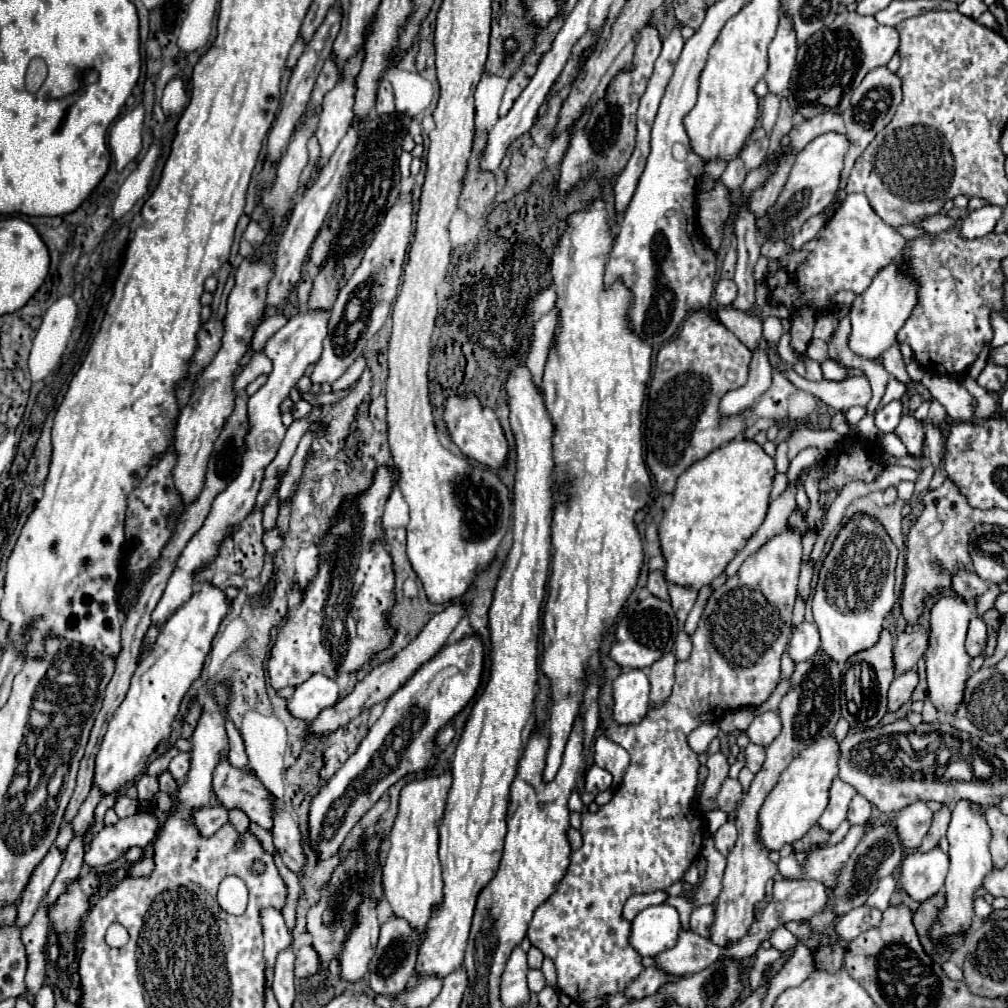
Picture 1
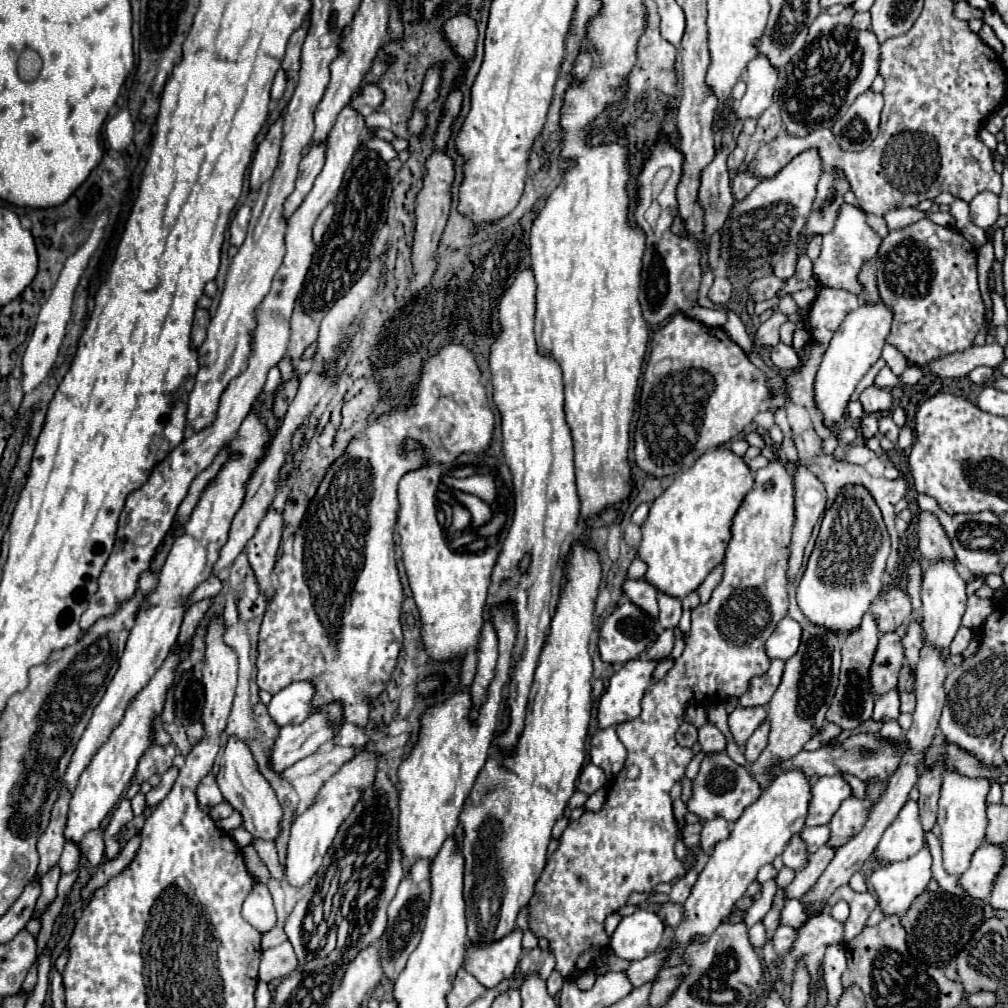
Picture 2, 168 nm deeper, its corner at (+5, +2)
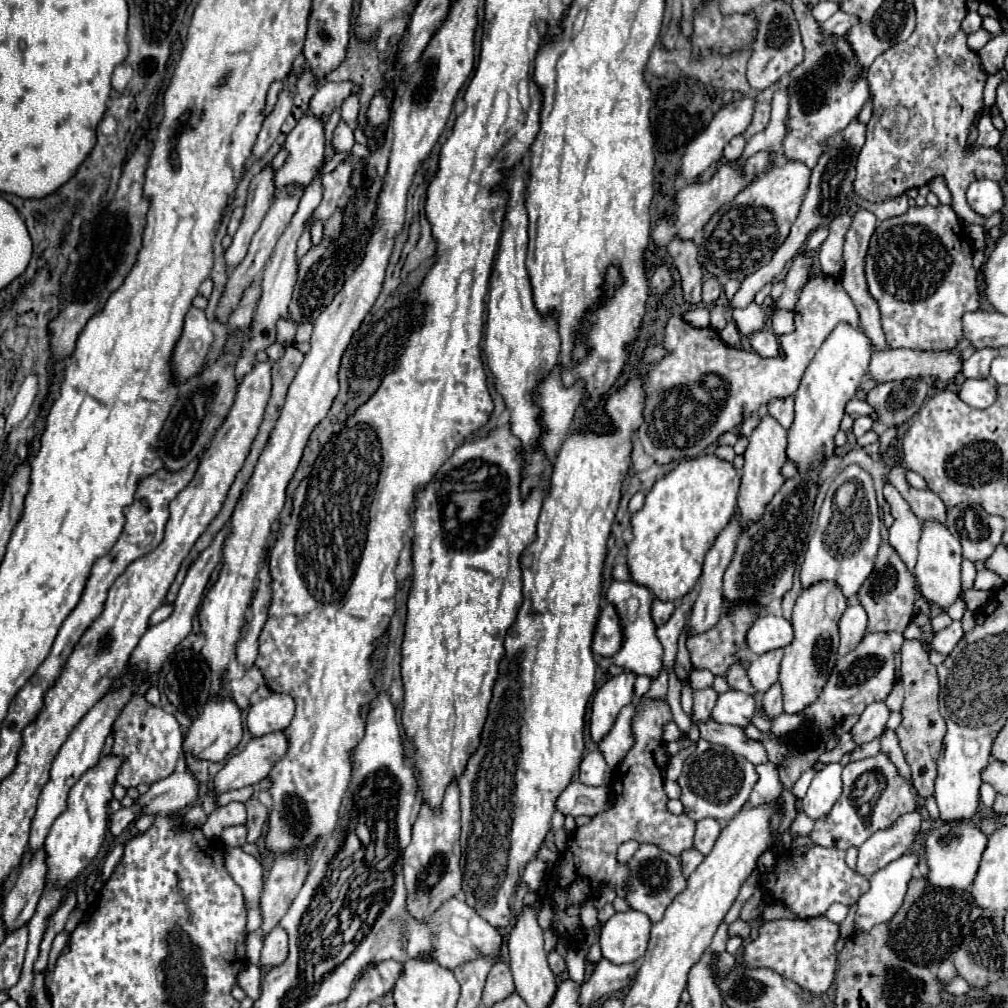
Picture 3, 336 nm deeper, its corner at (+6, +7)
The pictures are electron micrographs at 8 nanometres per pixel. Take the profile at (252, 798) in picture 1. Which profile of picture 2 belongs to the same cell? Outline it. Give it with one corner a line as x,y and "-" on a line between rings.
206,775
202,779
202,783
196,787
196,791
198,791
200,807
214,807
218,803
226,803
226,799
216,783
216,775

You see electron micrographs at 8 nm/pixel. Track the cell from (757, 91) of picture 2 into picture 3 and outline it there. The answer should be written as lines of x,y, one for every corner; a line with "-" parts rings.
743,96
739,100
733,100
731,104
723,106
715,118
711,120
711,124
707,126
705,132
701,132
685,150
685,154
681,156
681,166
679,166
679,172
677,176
683,178
685,182
695,182
709,166
717,164
721,160
721,152
723,152
723,146
733,138
733,136
739,136
747,130
747,126
751,124
751,116
753,116
753,106
755,106
755,98
753,96

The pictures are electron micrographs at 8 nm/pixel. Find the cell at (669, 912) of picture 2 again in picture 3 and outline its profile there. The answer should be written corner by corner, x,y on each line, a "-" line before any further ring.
641,844
639,850
629,858
629,880
627,880
627,904
633,910
639,910
649,916
651,922
659,922
663,918
665,908
673,902
673,898
685,890
685,878
681,874
681,862
677,856
671,856
669,852
657,848
655,844

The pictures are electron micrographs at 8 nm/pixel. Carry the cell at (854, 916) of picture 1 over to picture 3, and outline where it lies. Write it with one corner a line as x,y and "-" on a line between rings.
825,916
765,922
759,930
759,936
743,948
743,964
747,968
771,968
777,974
797,982
803,990
811,994
823,994
829,990
837,970
837,938
839,926

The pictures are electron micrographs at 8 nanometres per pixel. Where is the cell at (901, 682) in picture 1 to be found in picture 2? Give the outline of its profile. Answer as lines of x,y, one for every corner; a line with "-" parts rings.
892,689
876,697
874,715
872,715
876,721
886,723
890,719
898,719
898,715
900,715
900,691
898,689

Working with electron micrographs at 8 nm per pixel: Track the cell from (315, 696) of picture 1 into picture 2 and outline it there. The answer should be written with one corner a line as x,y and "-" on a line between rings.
294,681
282,691
278,691
268,703
268,713
278,727
302,723
312,711
312,699
316,685
310,681

